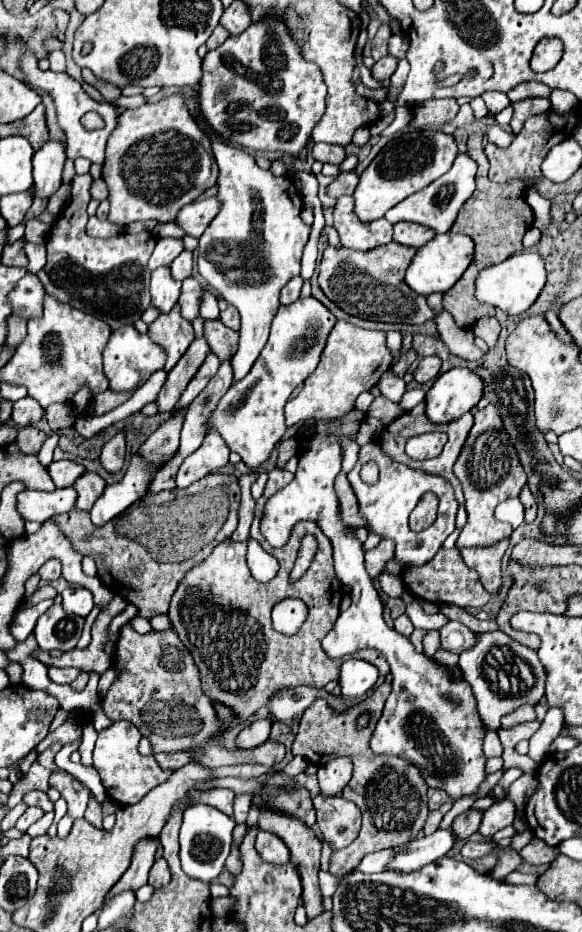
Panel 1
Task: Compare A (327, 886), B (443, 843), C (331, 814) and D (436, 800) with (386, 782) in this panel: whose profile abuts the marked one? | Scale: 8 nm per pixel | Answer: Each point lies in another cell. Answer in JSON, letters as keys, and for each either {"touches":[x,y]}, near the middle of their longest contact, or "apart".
{"A":{"touches":[334,874]},"B":{"touches":[406,842]},"C":{"touches":[360,821]},"D":{"touches":[427,800]}}

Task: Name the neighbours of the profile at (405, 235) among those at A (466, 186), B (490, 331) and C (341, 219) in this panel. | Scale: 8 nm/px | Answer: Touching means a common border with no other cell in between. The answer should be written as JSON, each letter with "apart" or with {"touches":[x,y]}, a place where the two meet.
{"A":{"touches":[416,222]},"B":"apart","C":{"touches":[392,232]}}

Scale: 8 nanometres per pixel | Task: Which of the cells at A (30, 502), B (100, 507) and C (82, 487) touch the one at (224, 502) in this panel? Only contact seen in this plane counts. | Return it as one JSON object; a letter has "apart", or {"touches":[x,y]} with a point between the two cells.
{"A":{"touches":[63,513]},"B":{"touches":[117,515]},"C":{"touches":[81,509]}}

